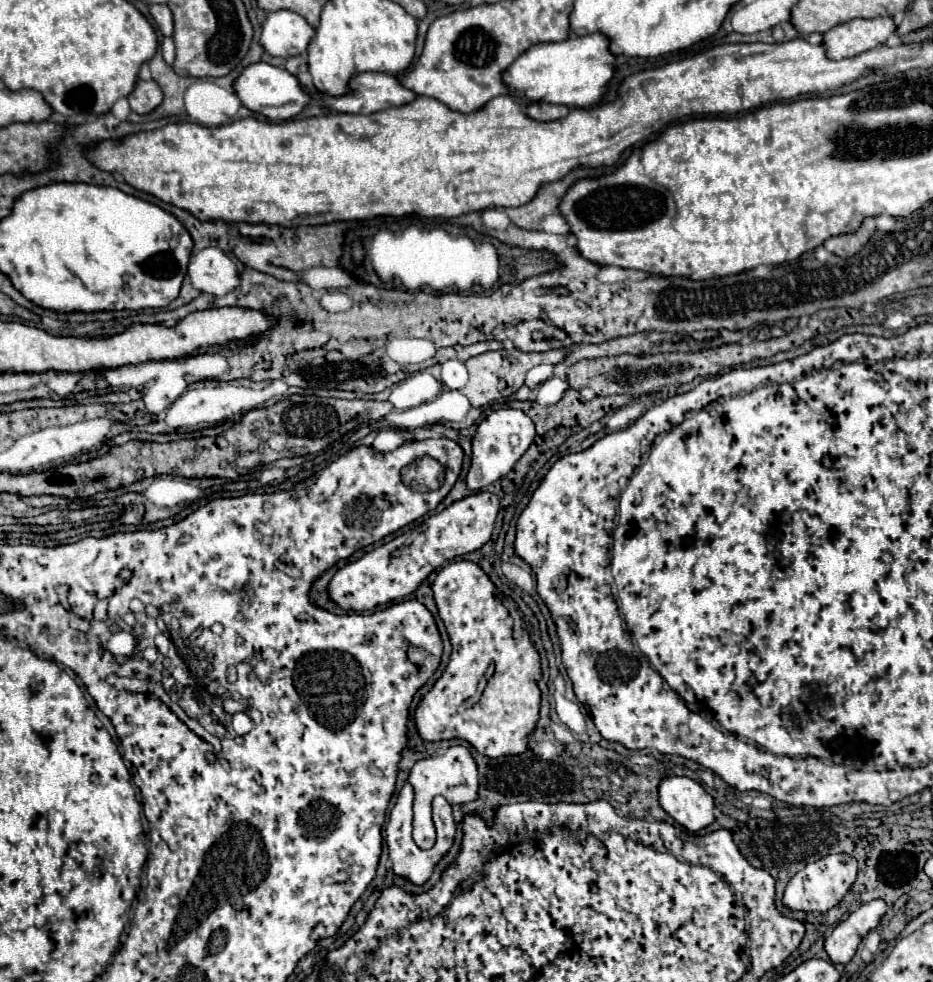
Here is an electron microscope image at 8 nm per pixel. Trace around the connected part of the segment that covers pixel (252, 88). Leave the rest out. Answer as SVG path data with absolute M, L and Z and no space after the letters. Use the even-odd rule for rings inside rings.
M262 61L252 63L242 69L238 79L234 81L234 93L238 95L242 105L246 105L250 111L260 113L272 121L284 121L298 115L310 101L308 95L300 91L300 83L292 73L288 73L286 69L278 69L268 63L262 63Z

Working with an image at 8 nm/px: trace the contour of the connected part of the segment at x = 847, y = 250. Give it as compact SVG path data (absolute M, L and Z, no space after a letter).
M864 219L862 225L854 231L854 233L844 233L844 235L836 235L826 239L822 245L838 255L838 257L848 257L848 255L856 255L856 251L860 251L860 247L872 237L874 231L874 219Z

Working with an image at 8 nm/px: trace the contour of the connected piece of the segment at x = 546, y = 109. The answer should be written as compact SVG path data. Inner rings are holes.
M530 103L526 107L526 115L536 121L552 121L552 119L562 119L568 115L566 105L552 105L552 103Z

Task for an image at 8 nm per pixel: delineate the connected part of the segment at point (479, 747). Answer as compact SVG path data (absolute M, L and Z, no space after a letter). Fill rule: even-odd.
M452 561L448 563L446 567L440 569L440 573L436 575L434 583L432 583L432 591L434 591L434 599L436 599L436 605L438 605L438 615L440 619L444 621L446 625L446 631L450 635L450 641L452 641L452 655L450 655L450 663L446 667L446 671L442 673L442 677L434 683L432 691L422 699L422 703L418 705L416 709L416 727L420 731L420 735L426 739L426 741L440 741L440 739L462 739L462 741L468 741L478 753L484 753L488 757L506 757L506 755L520 755L528 749L528 735L536 729L536 723L538 723L538 713L540 713L540 687L538 687L538 681L542 679L542 669L540 669L540 655L534 647L534 643L530 641L530 631L528 627L524 627L524 633L516 635L514 633L514 621L508 613L508 609L500 603L500 599L496 597L496 585L490 581L490 577L482 571L480 565L472 563L472 561Z

